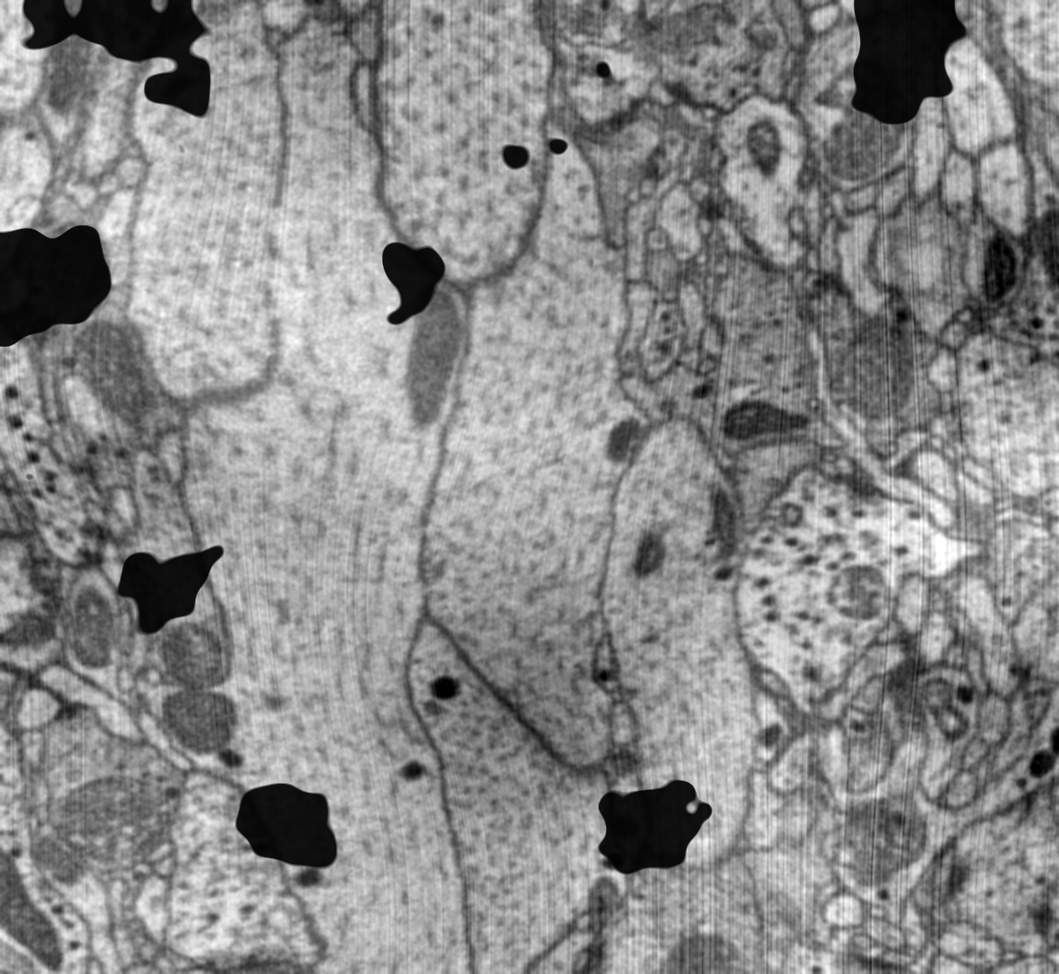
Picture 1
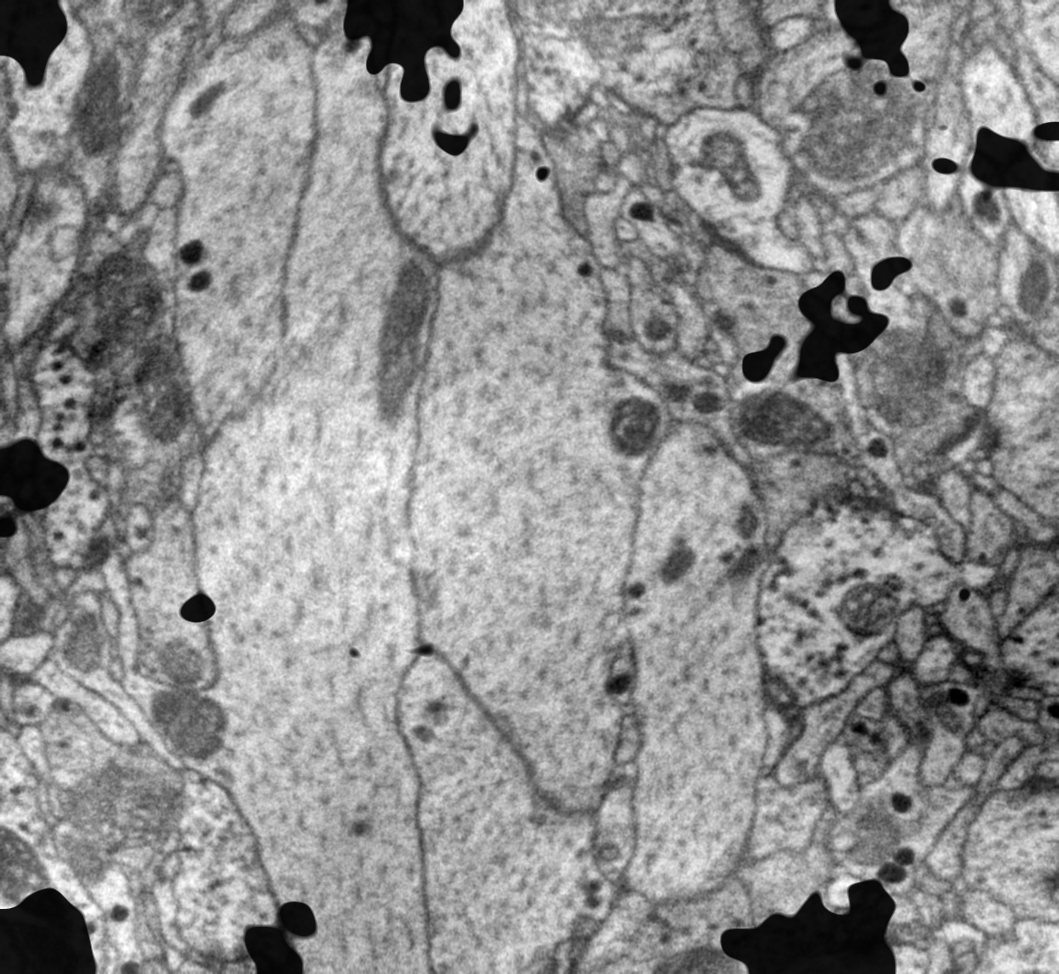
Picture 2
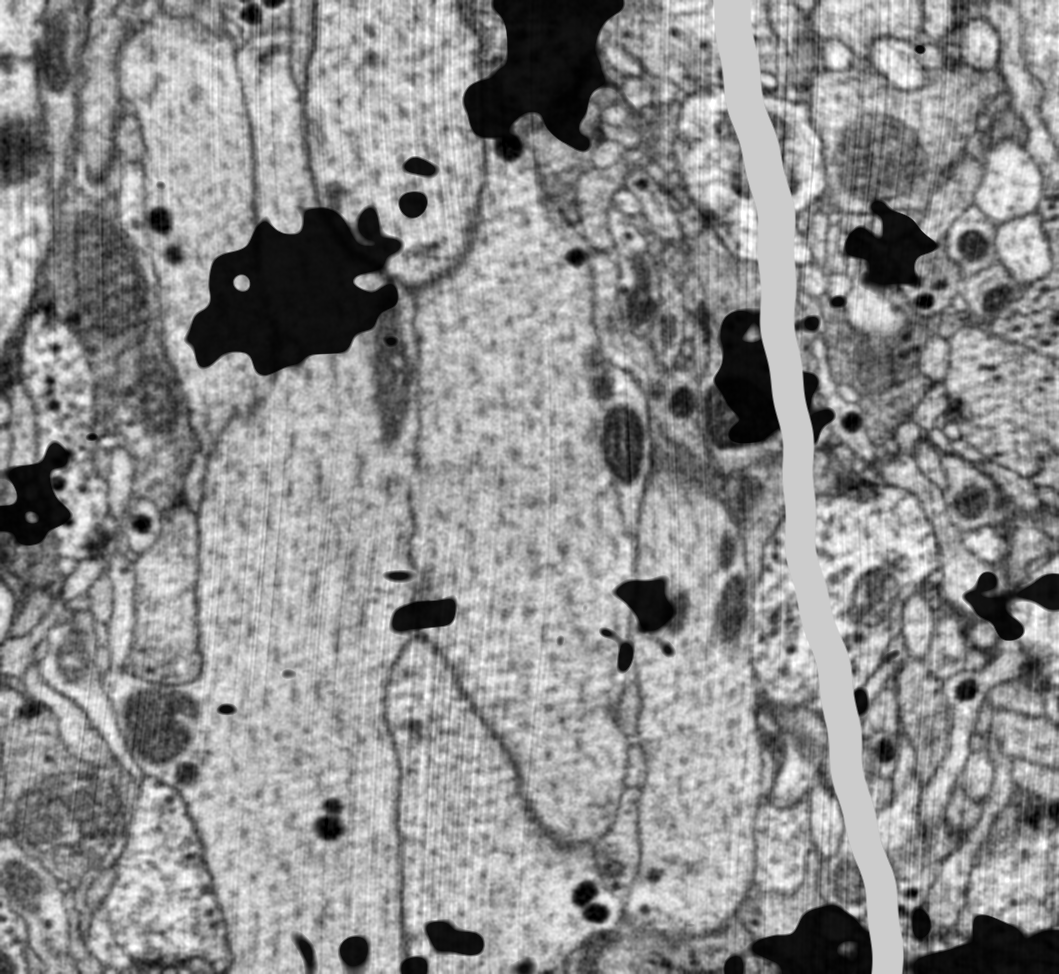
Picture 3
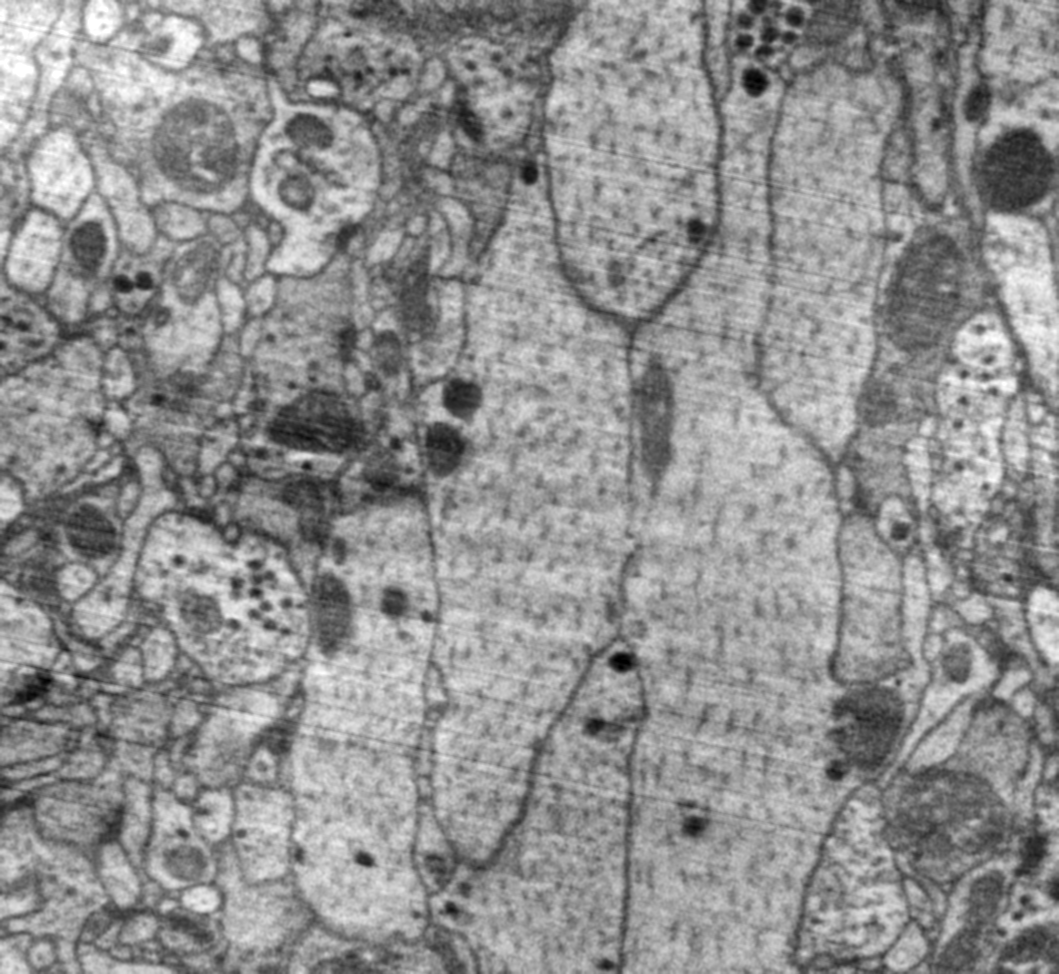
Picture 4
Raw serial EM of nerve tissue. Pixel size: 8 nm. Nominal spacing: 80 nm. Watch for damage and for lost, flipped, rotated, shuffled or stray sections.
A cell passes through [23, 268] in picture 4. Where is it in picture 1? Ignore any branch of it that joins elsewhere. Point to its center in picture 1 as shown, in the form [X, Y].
[1003, 176]

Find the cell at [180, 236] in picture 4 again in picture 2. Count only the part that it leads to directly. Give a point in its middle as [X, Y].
[897, 199]

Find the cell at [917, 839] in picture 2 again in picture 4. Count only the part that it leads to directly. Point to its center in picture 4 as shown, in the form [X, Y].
[175, 856]

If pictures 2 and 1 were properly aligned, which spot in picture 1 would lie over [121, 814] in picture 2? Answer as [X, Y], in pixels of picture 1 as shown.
[108, 825]

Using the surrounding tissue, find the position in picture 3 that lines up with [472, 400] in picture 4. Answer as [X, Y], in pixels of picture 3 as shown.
[588, 387]

